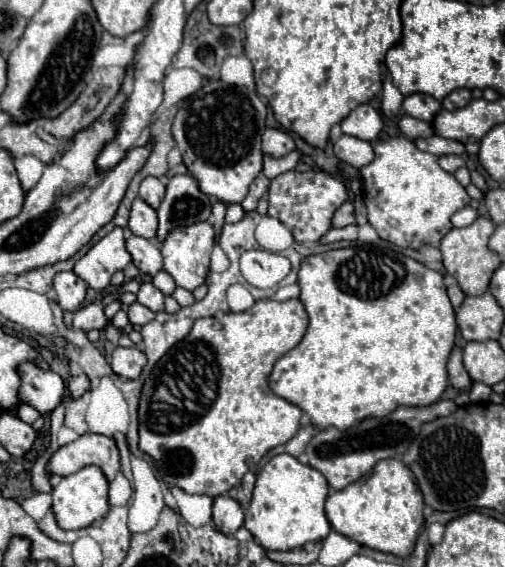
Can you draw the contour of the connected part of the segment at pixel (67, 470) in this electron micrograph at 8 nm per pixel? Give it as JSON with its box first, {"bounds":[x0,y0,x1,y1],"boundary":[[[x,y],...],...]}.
{"bounds":[47,434,119,482],"boundary":[[[83,434],[49,458],[47,474],[69,476],[89,464],[101,468],[105,478],[113,482],[119,472],[119,450],[115,440],[101,434]]]}

